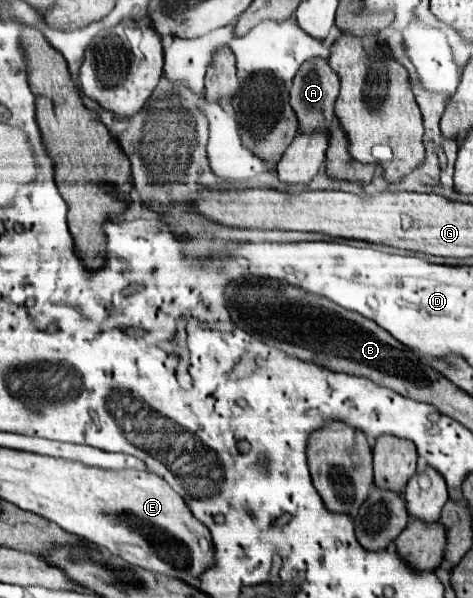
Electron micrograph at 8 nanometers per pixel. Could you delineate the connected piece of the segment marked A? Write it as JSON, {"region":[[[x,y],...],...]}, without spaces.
{"region":[[[321,58],[307,60],[299,68],[291,86],[291,106],[299,118],[299,128],[303,132],[329,128],[333,120],[333,104],[337,100],[337,94],[339,94],[339,76],[333,72],[333,68],[329,68],[329,62]]]}

